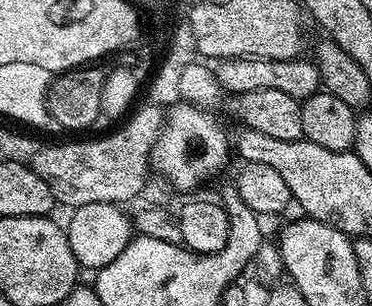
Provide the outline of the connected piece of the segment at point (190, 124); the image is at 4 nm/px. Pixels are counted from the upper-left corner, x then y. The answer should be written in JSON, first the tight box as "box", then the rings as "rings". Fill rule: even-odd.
{"box":[151,103,231,193],"rings":[[[188,103],[176,104],[167,109],[161,136],[153,148],[151,169],[171,188],[178,189],[181,193],[189,193],[192,189],[207,184],[213,173],[219,172],[228,163],[229,153],[231,157],[231,137],[225,134],[225,125],[216,117],[216,112]],[[208,161],[210,170],[205,169]]]}

